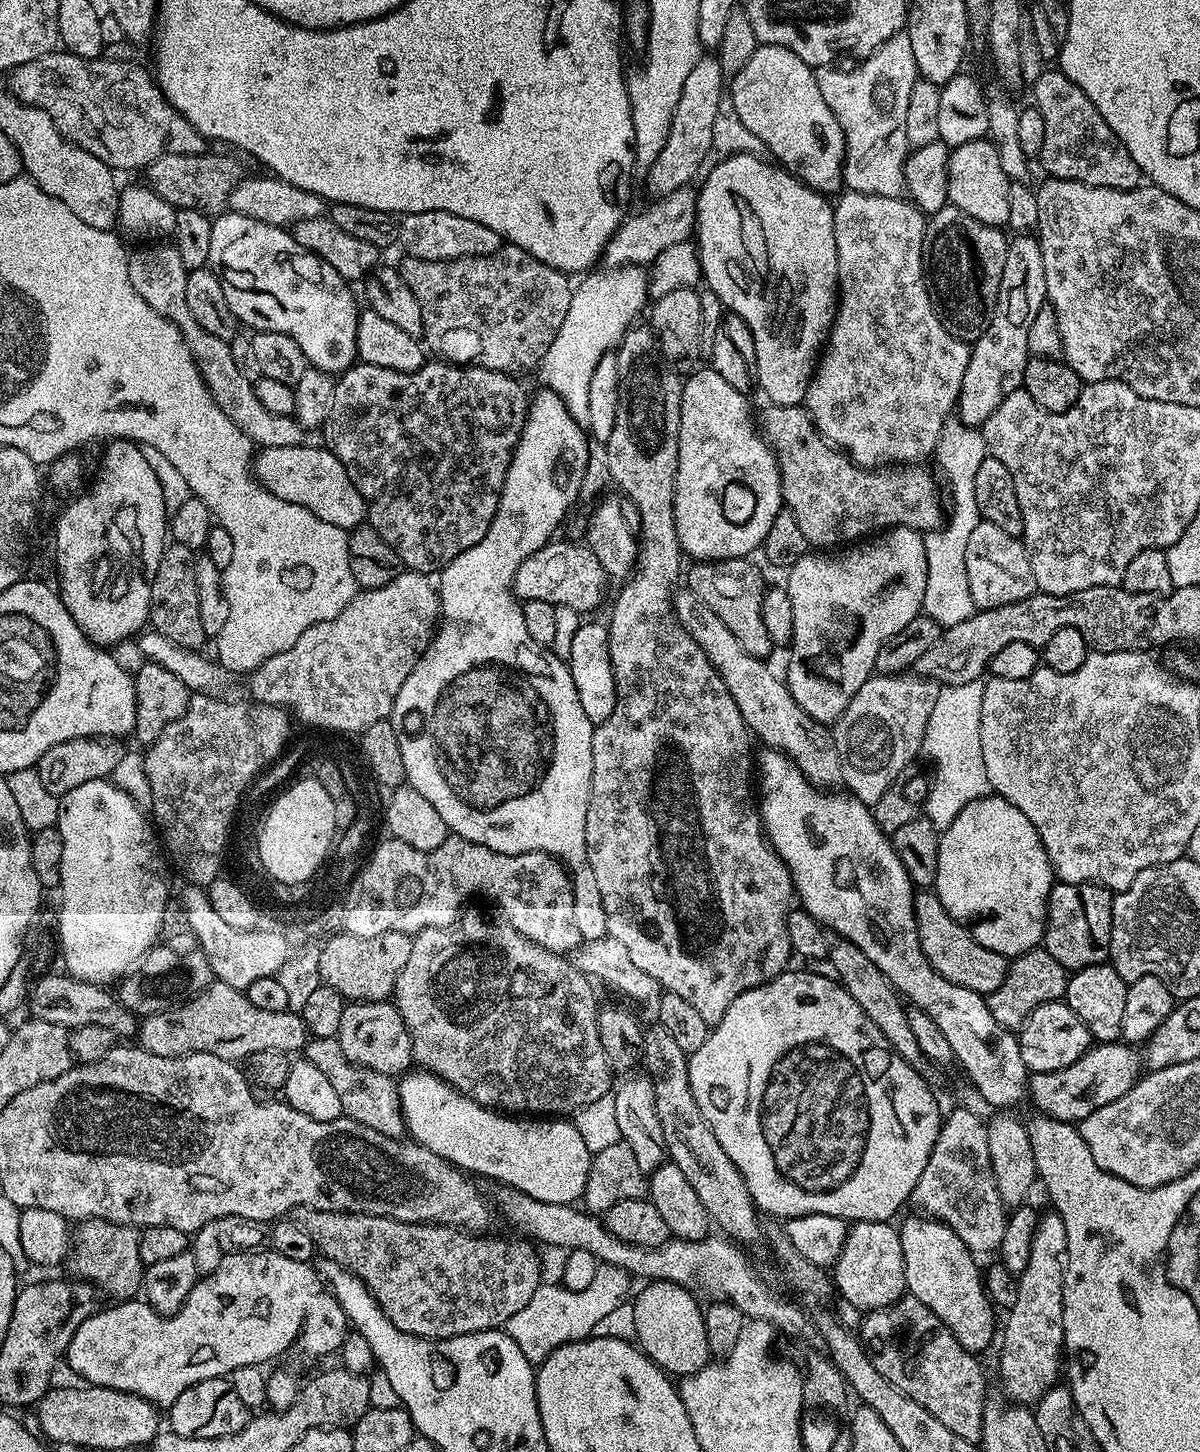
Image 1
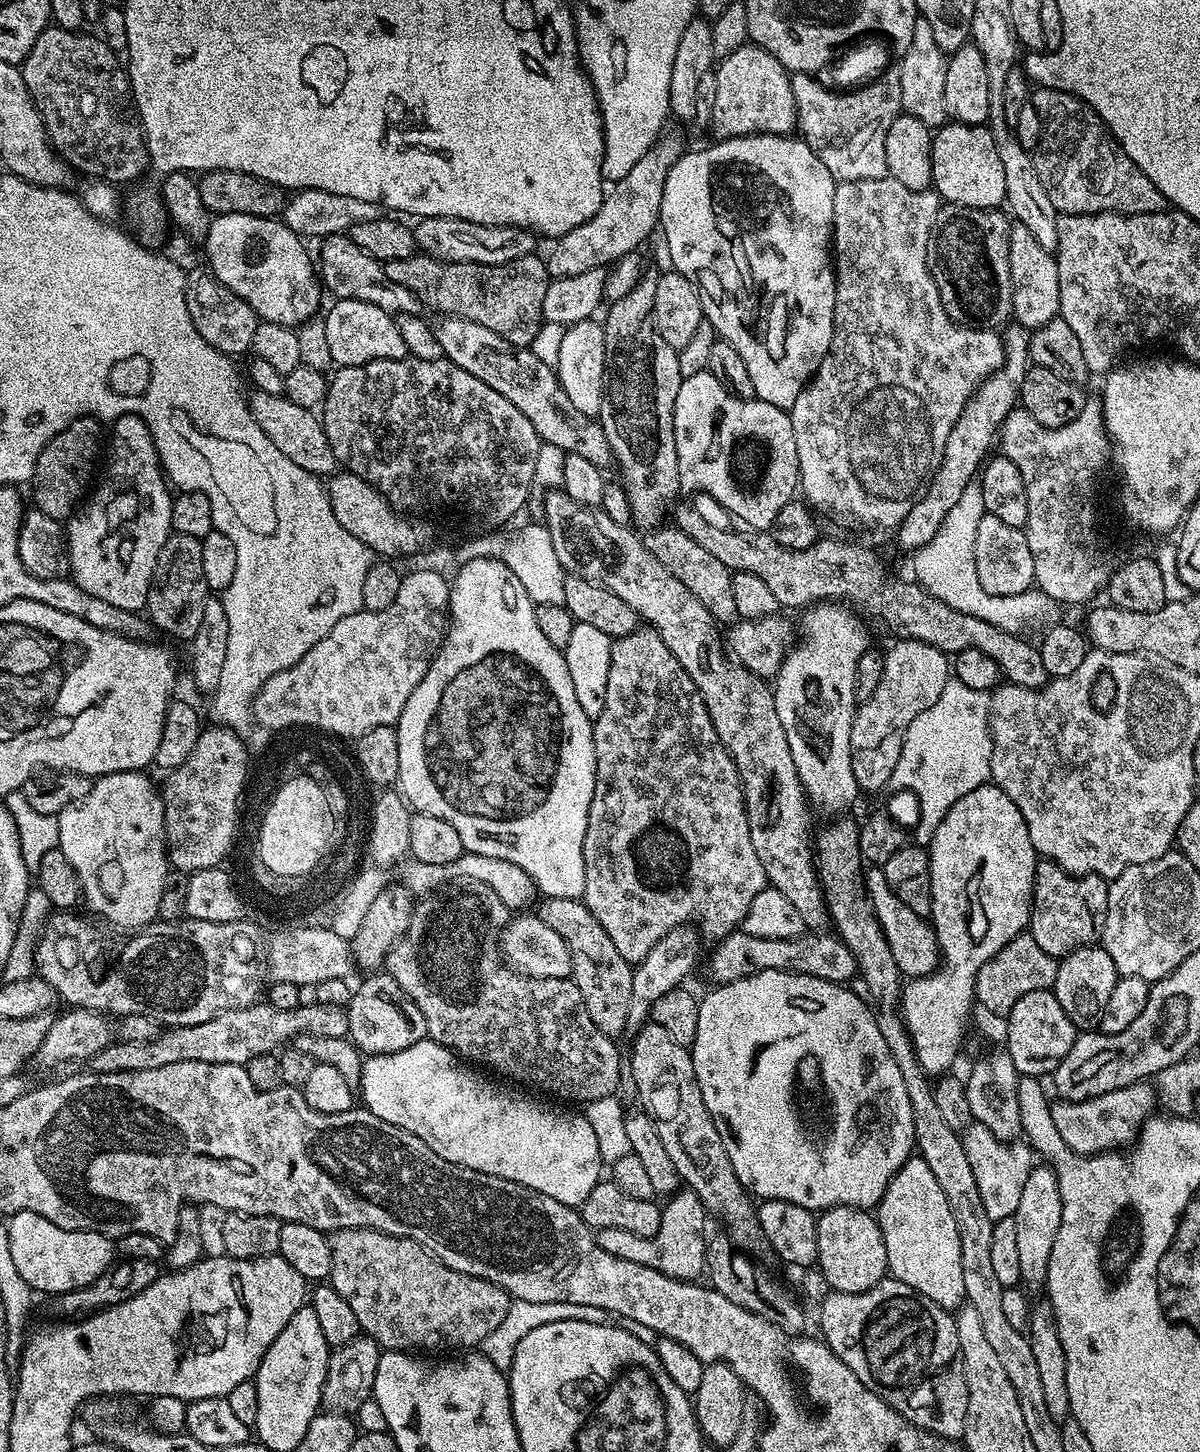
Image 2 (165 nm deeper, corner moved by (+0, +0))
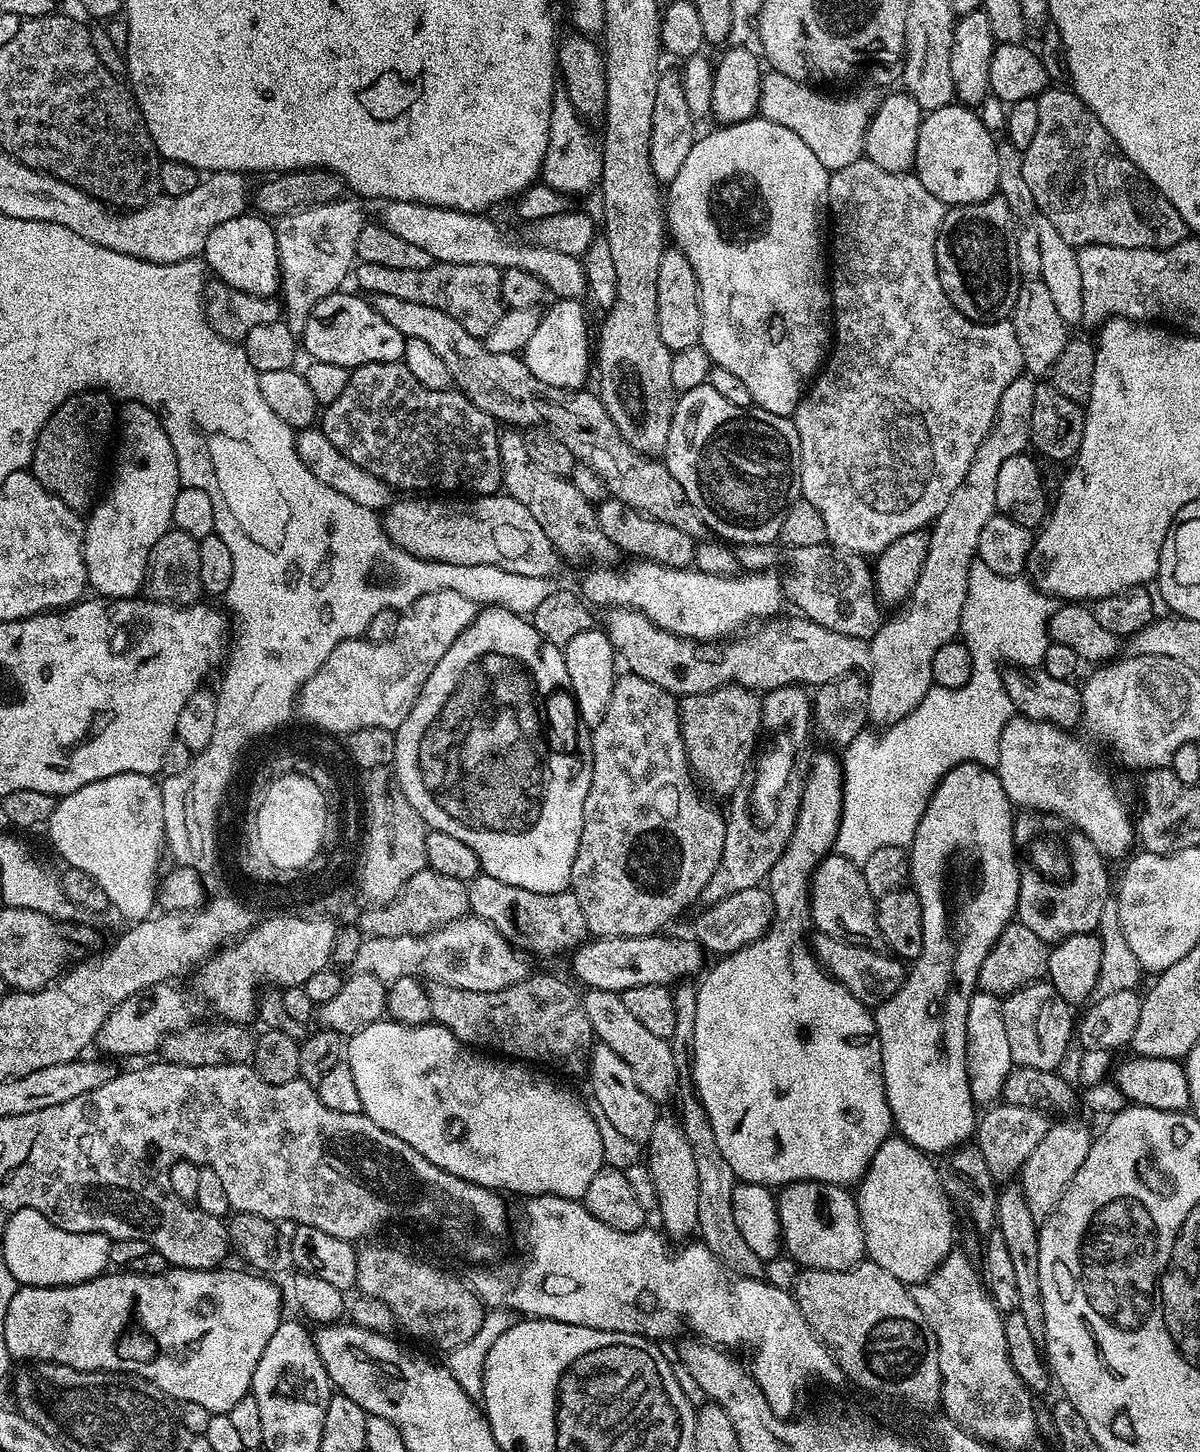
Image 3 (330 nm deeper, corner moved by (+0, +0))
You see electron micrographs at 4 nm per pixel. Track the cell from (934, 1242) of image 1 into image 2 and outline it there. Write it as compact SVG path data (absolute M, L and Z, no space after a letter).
M910 1158L898 1170L879 1202L878 1219L891 1279L909 1284L938 1306L959 1309L966 1300L966 1281L962 1279L958 1222L946 1194L942 1194L942 1186L938 1186L938 1178L924 1160Z

